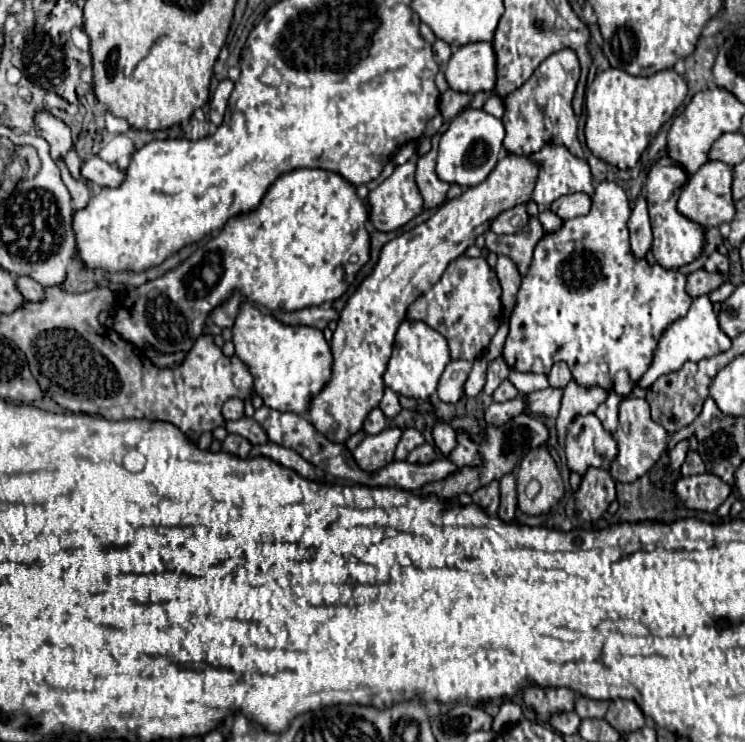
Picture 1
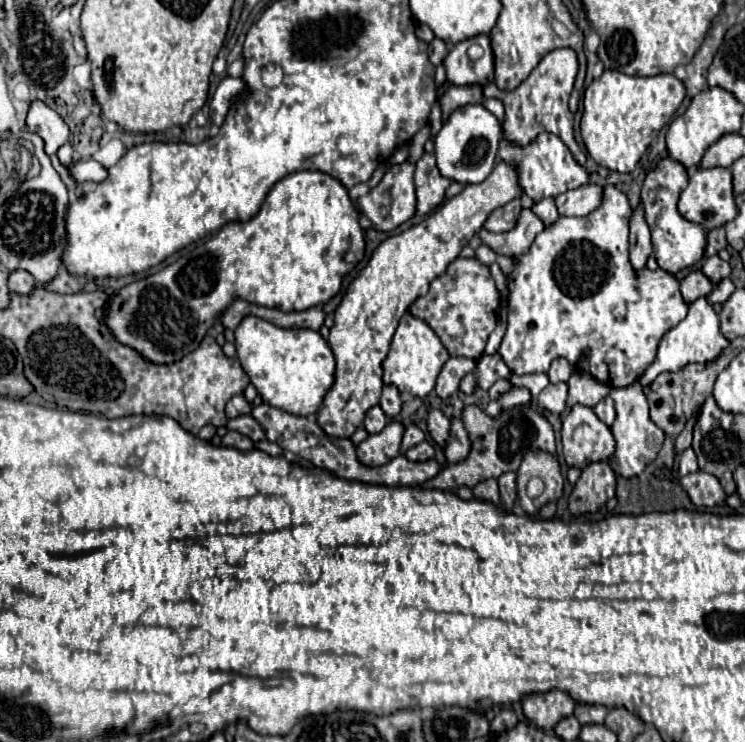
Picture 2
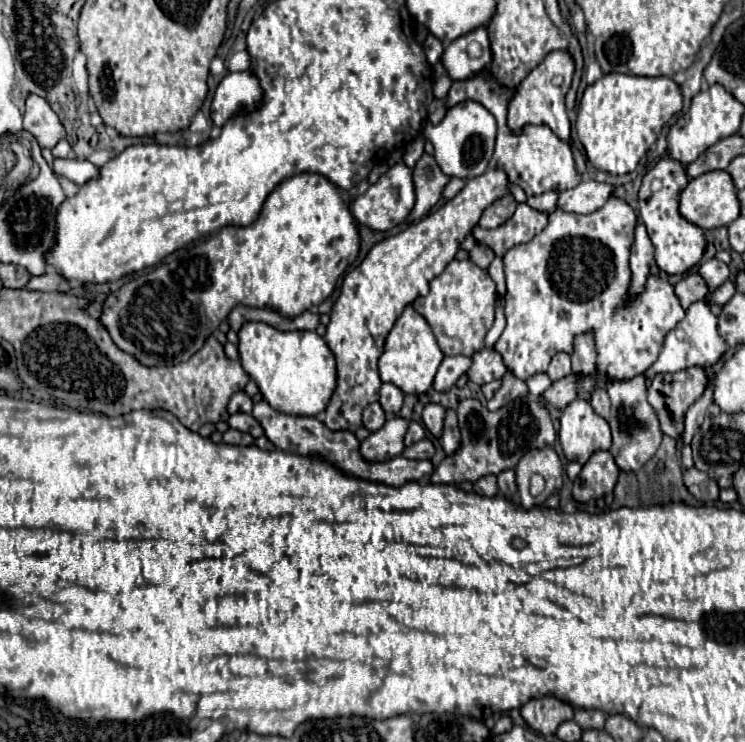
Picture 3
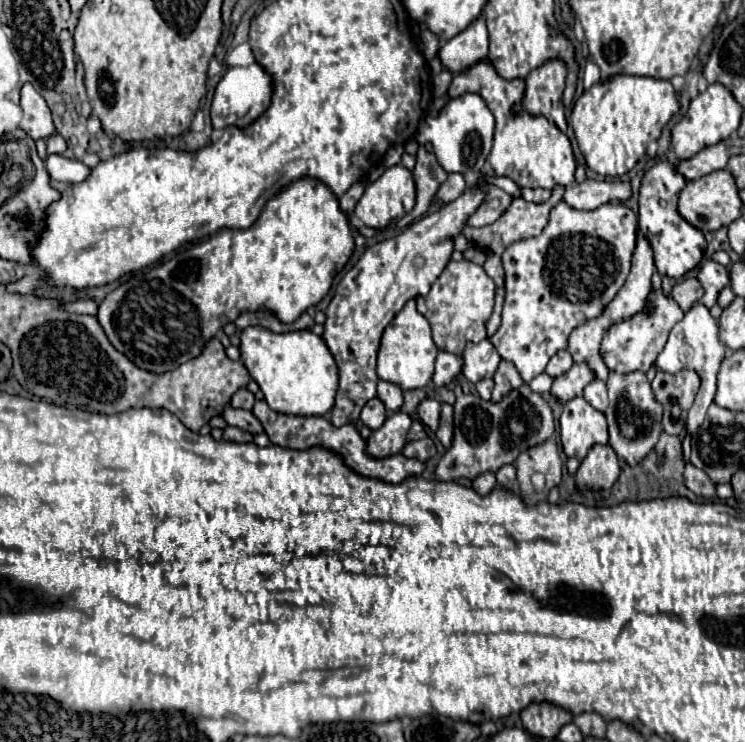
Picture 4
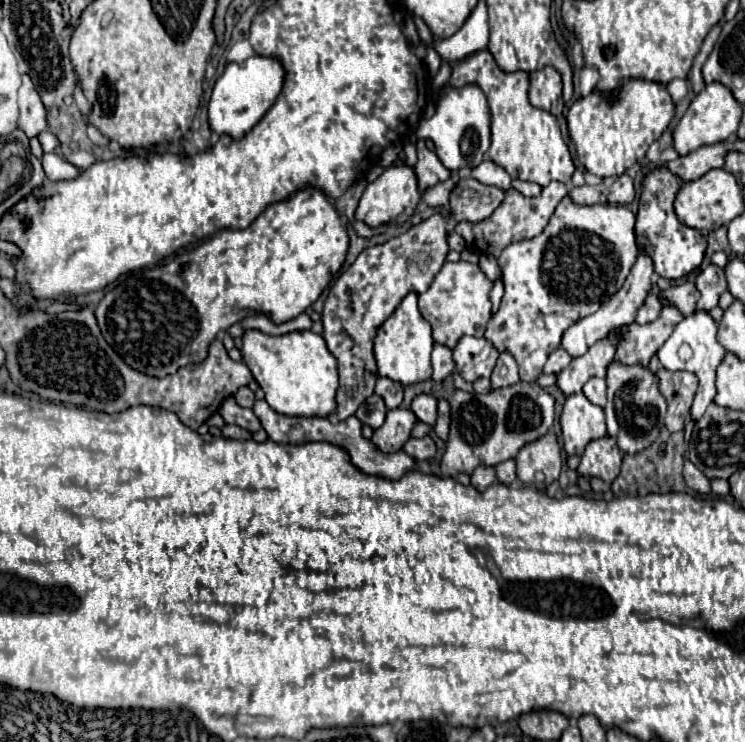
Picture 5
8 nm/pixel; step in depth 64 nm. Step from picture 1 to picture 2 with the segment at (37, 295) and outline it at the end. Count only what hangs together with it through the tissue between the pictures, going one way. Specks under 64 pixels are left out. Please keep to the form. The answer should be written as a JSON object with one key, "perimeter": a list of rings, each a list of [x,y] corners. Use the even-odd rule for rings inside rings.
{"perimeter":[[[14,270],[8,274],[8,288],[12,292],[18,292],[18,294],[30,294],[34,290],[34,278],[30,272],[24,272],[24,270]]]}

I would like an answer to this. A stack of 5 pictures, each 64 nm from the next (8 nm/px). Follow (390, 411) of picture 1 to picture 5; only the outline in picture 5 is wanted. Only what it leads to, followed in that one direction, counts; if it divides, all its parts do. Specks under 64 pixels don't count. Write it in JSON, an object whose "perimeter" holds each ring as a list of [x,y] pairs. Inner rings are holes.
{"perimeter":[[[378,378],[374,392],[384,398],[386,406],[390,410],[398,408],[402,404],[402,384],[400,382],[394,382],[394,380],[388,380],[388,378]]]}

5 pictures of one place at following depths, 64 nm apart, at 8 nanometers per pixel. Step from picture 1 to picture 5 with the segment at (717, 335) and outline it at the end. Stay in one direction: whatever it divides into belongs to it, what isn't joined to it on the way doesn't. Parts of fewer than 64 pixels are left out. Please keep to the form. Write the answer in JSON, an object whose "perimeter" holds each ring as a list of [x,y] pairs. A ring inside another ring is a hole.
{"perimeter":[[[698,310],[692,316],[686,316],[674,328],[672,336],[658,350],[658,358],[666,370],[688,370],[688,372],[694,372],[700,380],[700,386],[698,386],[698,392],[696,392],[696,398],[692,404],[692,420],[698,420],[716,396],[716,386],[714,386],[716,368],[720,366],[720,362],[724,360],[724,354],[726,354],[726,350],[716,340],[716,330],[718,330],[718,324],[710,318],[710,314]]]}

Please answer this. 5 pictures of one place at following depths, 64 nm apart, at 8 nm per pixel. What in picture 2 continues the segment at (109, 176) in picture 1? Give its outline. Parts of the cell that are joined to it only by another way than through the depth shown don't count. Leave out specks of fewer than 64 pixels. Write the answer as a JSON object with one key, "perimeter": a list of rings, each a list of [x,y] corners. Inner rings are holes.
{"perimeter":[[[78,160],[78,162],[72,162],[68,166],[68,172],[70,176],[76,180],[76,182],[102,182],[106,180],[106,168],[102,164],[98,164],[96,160]]]}

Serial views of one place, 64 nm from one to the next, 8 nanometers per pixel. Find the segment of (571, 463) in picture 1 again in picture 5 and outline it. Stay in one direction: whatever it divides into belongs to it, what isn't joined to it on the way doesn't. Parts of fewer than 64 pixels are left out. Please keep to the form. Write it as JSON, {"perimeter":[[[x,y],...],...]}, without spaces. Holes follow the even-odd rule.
{"perimeter":[[[582,392],[566,398],[564,410],[560,414],[560,424],[564,450],[570,456],[582,456],[590,440],[606,436],[604,410],[592,404]]]}

